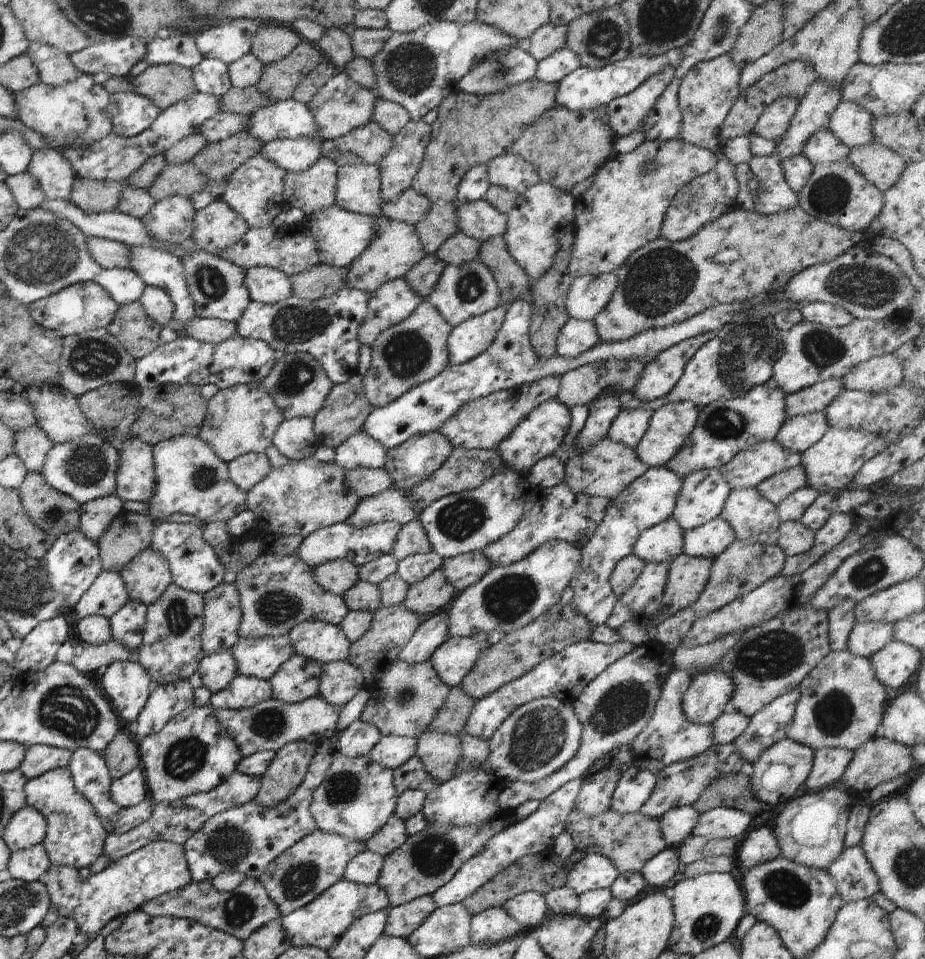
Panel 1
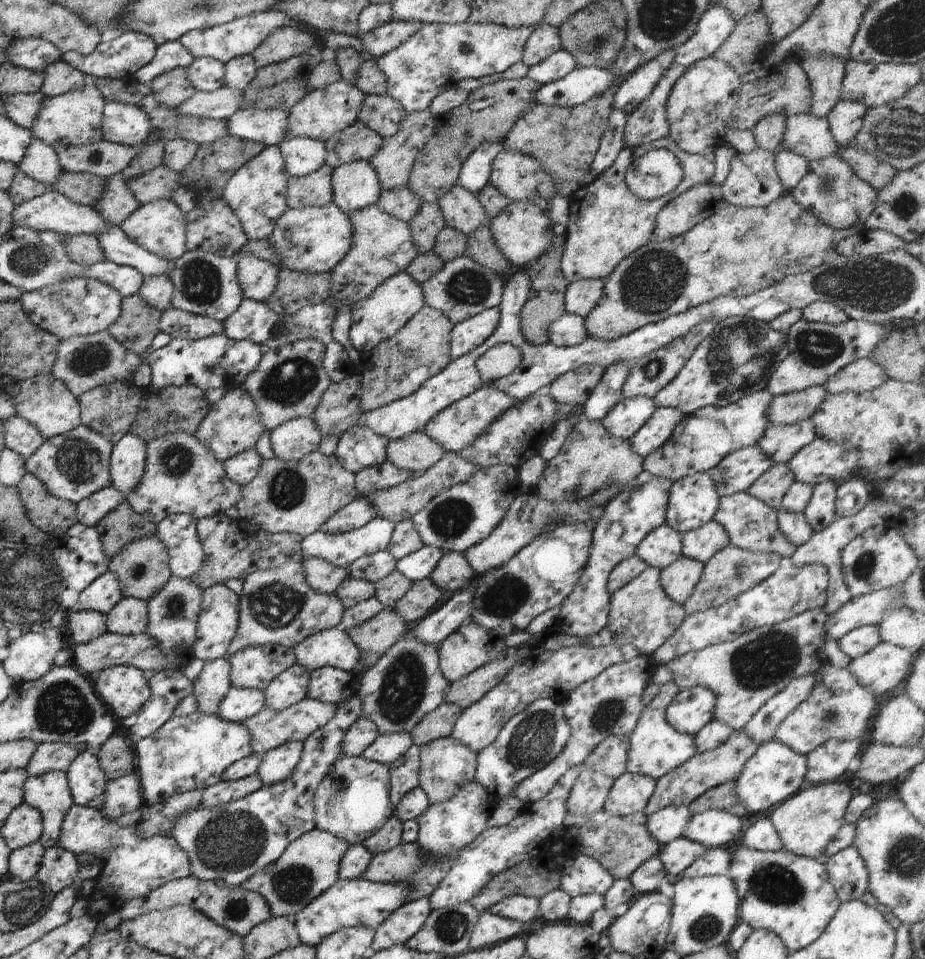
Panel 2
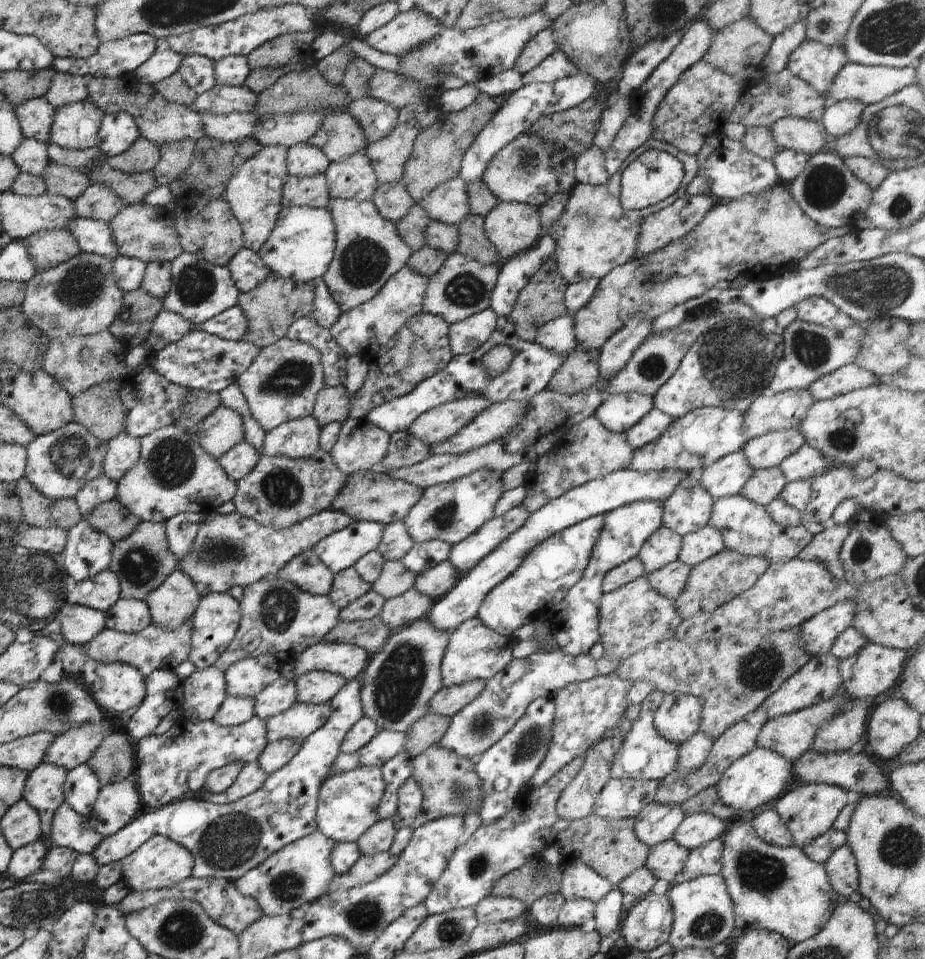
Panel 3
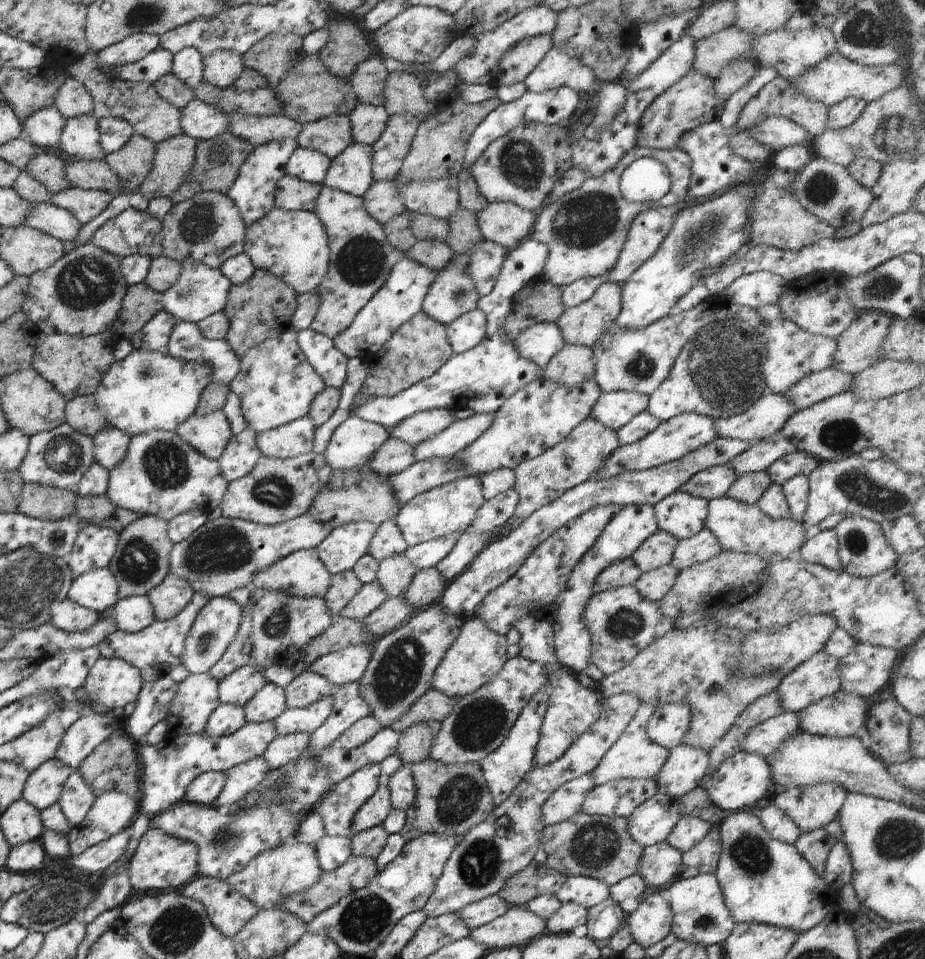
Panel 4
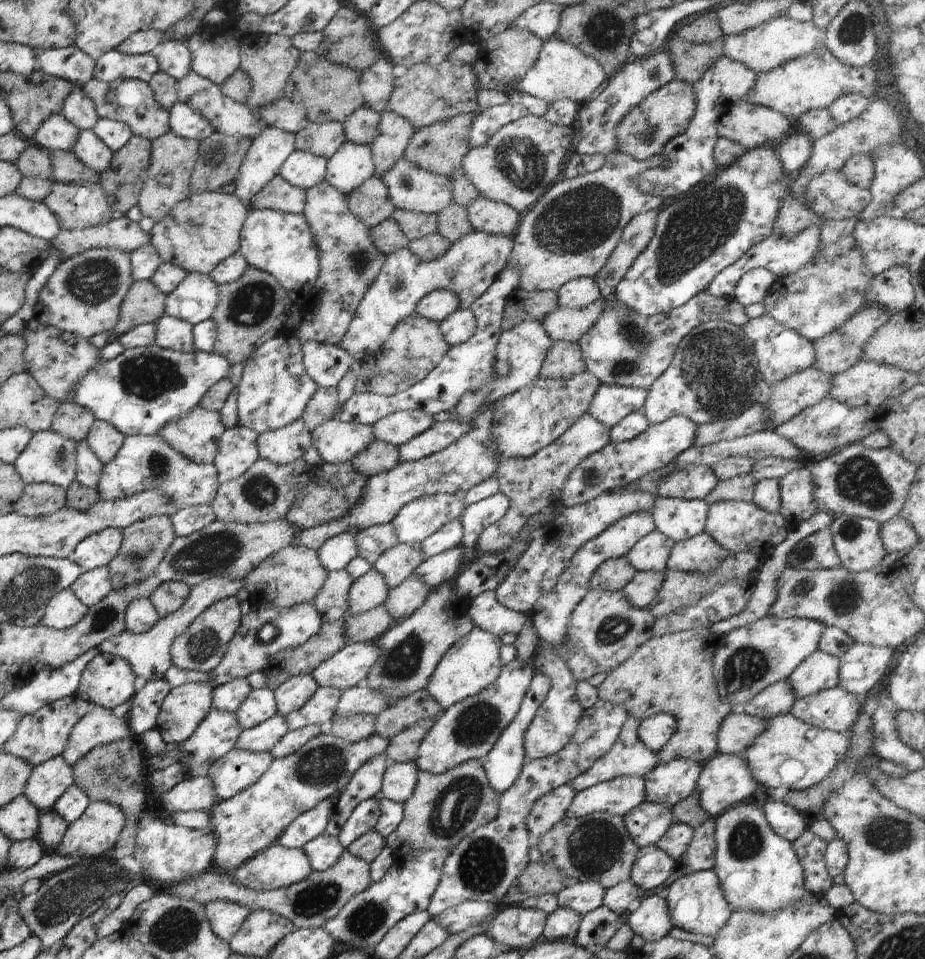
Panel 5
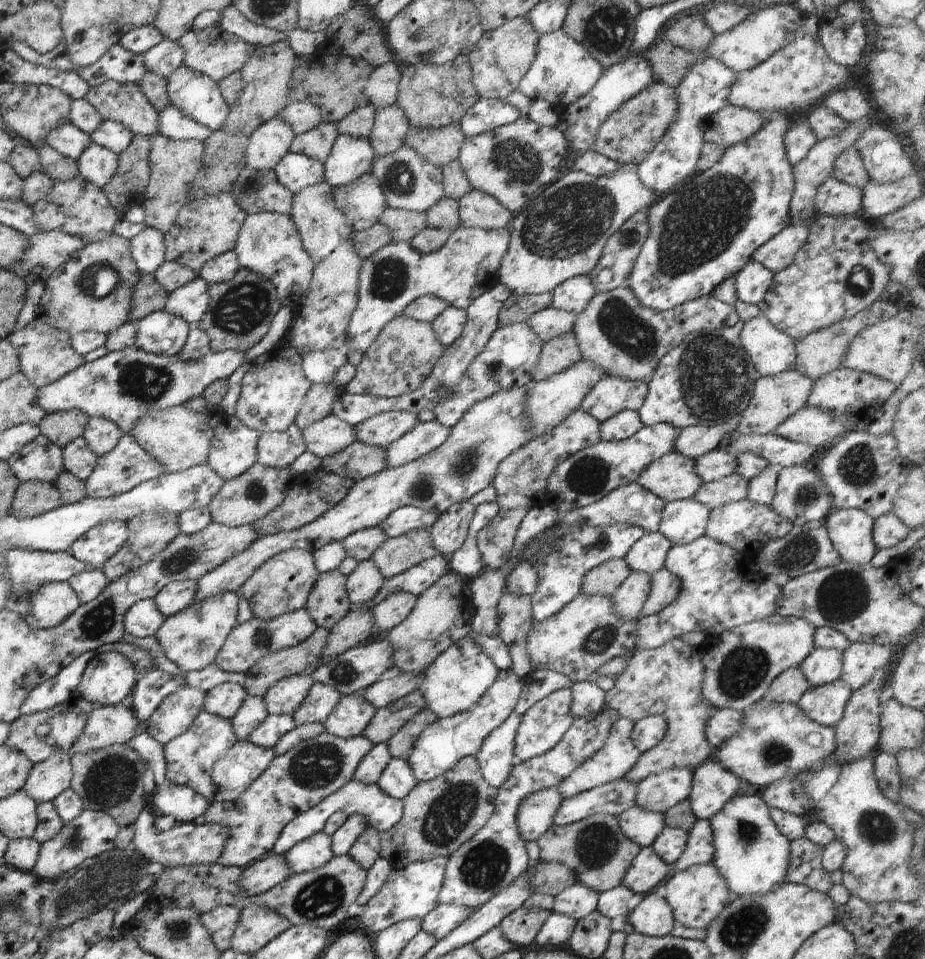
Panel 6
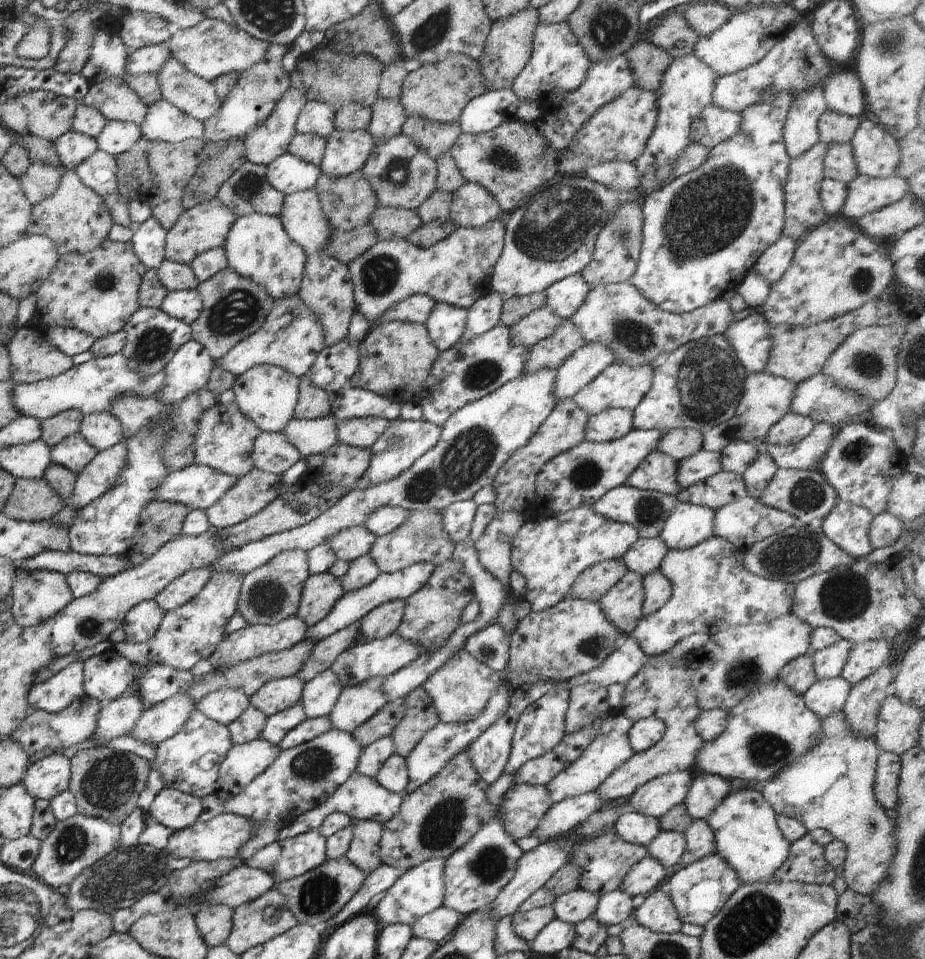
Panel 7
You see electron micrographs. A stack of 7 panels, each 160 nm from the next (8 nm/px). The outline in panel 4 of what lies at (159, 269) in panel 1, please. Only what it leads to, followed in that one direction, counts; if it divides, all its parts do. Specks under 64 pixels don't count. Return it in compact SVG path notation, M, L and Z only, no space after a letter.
M50 202L32 205L22 225L41 230L61 241L74 240L82 227L71 212Z

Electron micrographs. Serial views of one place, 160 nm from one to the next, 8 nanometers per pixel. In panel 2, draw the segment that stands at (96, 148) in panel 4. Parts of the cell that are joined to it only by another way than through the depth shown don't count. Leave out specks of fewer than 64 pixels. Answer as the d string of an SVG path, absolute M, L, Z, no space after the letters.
M86 85L79 91L46 97L42 101L31 132L36 139L43 140L53 149L56 147L77 147L102 140L103 108L105 98L94 85Z

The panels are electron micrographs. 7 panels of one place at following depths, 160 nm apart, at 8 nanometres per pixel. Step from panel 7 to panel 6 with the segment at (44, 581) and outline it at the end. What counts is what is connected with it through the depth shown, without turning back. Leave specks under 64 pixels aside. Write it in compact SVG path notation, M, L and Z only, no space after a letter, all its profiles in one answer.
M67 581L46 583L39 586L30 597L29 611L24 616L23 621L33 629L52 629L60 624L60 621L68 618L80 605L78 595L72 590Z

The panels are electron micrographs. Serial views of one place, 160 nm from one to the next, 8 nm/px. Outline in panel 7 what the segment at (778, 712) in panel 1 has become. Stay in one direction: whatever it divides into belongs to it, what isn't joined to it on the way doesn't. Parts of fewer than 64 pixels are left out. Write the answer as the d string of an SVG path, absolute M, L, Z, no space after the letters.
M846 639L812 653L813 667L818 679L840 677L854 643Z

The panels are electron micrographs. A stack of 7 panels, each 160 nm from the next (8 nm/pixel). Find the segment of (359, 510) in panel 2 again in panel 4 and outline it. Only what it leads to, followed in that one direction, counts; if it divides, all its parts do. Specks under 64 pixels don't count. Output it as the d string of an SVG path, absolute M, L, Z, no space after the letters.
M307 514L275 525L261 525L242 519L219 517L206 521L186 540L173 545L169 573L183 578L195 592L212 597L226 597L234 589L251 584L257 572L300 549L317 547L332 530L328 523L311 519Z

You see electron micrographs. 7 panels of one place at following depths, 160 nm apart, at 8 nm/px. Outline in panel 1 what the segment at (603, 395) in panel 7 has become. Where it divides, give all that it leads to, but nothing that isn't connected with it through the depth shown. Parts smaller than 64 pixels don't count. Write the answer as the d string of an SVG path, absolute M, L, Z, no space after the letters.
M648 407L620 409L610 425L608 436L617 443L636 450L644 433L648 430L653 410Z

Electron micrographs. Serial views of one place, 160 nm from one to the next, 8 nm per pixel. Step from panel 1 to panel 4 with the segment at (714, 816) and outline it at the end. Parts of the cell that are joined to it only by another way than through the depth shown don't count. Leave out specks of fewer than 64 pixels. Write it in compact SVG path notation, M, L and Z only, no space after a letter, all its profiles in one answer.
M682 817L665 840L681 853L688 852L716 826L696 817Z

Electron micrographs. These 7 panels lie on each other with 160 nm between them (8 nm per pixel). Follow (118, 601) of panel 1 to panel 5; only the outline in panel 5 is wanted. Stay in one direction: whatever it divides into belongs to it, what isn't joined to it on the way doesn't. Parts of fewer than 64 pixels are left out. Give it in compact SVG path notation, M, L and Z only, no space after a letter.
M108 567L95 568L82 573L70 589L87 607L100 602L113 589Z

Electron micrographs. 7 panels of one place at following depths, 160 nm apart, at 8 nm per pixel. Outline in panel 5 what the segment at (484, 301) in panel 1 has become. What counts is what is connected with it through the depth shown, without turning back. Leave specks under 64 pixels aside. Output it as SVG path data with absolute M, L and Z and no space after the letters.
M435 290L416 304L416 314L439 323L459 308L459 298L447 290Z

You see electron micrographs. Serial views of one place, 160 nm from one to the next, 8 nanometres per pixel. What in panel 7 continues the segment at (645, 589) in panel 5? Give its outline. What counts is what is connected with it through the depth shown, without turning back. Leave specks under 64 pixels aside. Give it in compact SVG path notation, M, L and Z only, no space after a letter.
M628 571L618 584L601 596L599 605L605 617L627 637L644 617L643 575Z

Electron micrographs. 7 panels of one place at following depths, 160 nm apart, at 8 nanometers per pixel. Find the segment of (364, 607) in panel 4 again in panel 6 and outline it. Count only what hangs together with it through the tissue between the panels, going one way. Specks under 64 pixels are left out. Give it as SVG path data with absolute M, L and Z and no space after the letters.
M372 559L359 561L354 572L346 578L346 590L352 605L367 603L380 590L386 579Z

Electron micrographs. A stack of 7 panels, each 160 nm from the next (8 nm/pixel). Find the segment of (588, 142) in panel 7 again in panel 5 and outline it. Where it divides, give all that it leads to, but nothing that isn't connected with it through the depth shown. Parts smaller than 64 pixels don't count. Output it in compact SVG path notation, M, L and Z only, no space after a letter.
M676 78L658 90L648 94L616 125L615 135L617 150L639 161L645 161L651 156L660 155L664 145L675 136L682 134L695 115L697 100L690 83Z

